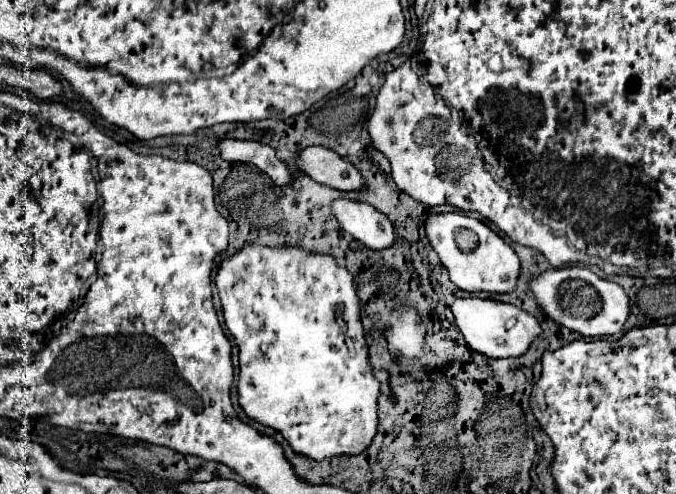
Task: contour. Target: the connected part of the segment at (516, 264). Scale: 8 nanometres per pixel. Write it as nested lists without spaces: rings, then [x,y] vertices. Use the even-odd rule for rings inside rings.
[[[433,214],[429,216],[429,222],[425,224],[427,238],[433,246],[433,250],[439,254],[443,266],[449,270],[451,282],[459,286],[465,292],[489,292],[489,294],[507,294],[513,292],[517,286],[517,278],[521,272],[521,260],[515,254],[515,250],[499,236],[495,234],[485,222],[477,218],[469,218],[463,214]],[[459,230],[471,230],[479,236],[479,244],[475,250],[461,250],[457,244],[457,232]]]

